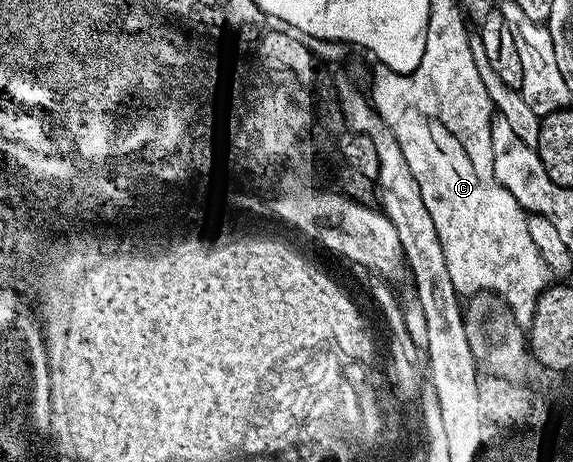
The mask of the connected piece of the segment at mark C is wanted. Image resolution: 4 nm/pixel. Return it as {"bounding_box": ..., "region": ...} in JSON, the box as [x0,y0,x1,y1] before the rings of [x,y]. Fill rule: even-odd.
{"bounding_box":[370,40,550,305],"region":[[[470,40],[464,43],[464,47],[448,47],[448,43],[424,43],[422,61],[418,69],[414,69],[409,75],[398,73],[390,69],[385,63],[376,63],[372,71],[372,93],[370,89],[370,100],[373,107],[386,121],[386,125],[393,130],[394,137],[397,138],[398,145],[401,146],[402,154],[406,157],[406,164],[410,165],[410,172],[414,173],[414,178],[418,181],[418,186],[422,191],[422,199],[426,209],[429,210],[430,217],[433,218],[434,226],[437,229],[438,237],[441,239],[442,251],[446,257],[446,266],[450,271],[450,278],[454,283],[454,289],[460,297],[471,297],[479,292],[495,292],[501,296],[505,303],[515,305],[519,301],[520,295],[529,295],[532,301],[539,299],[540,294],[550,286],[550,272],[546,261],[542,259],[538,246],[530,239],[530,232],[527,228],[528,215],[523,207],[518,205],[518,201],[499,183],[494,173],[494,149],[492,148],[492,121],[493,116],[487,115],[487,111],[493,110],[490,97],[486,93],[486,85],[482,85],[482,77],[478,77],[478,65],[474,65],[474,57],[470,53]],[[400,95],[404,98],[404,103],[408,107],[457,107],[460,111],[400,111]]]}

